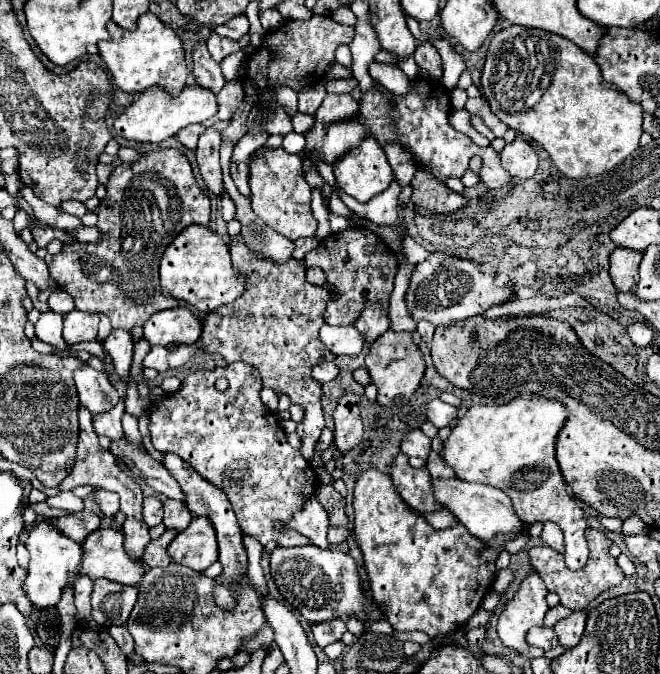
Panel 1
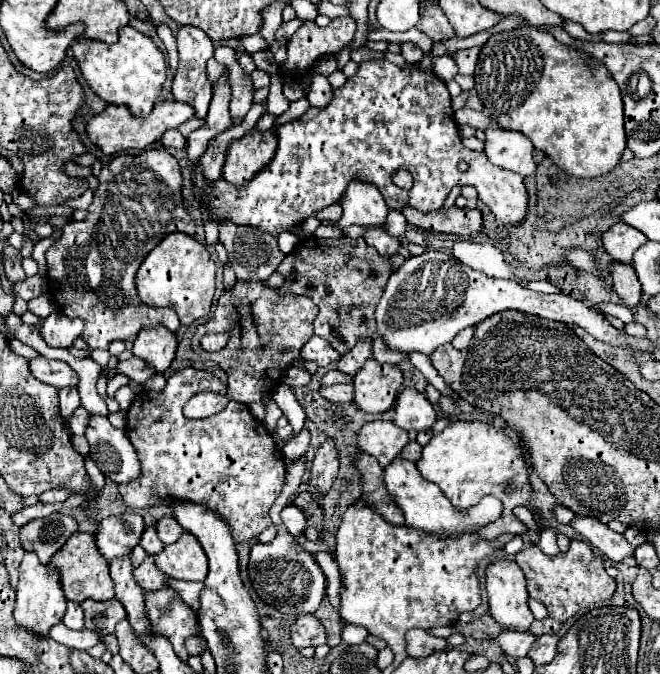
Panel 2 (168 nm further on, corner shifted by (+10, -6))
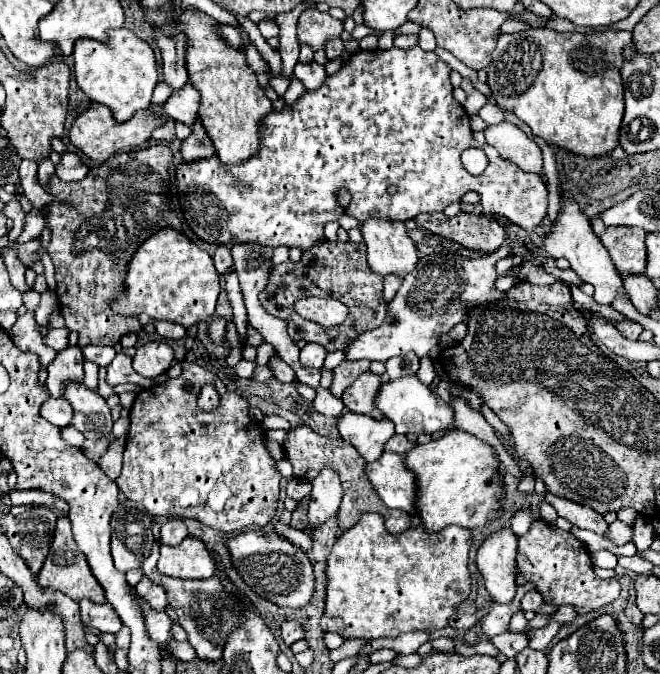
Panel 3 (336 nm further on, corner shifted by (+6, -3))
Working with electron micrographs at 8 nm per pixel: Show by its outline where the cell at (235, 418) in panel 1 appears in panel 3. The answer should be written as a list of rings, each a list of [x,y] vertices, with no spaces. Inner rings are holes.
[[[182,363],[182,373],[176,379],[168,379],[162,385],[154,385],[136,395],[130,409],[130,431],[124,449],[124,467],[116,479],[118,489],[126,499],[140,503],[150,515],[168,517],[192,517],[204,525],[236,533],[250,527],[264,527],[274,519],[278,503],[280,475],[274,469],[276,461],[266,451],[266,435],[248,417],[248,403],[238,393],[232,393],[224,383],[208,369],[196,363]],[[184,385],[192,385],[192,393],[184,391]],[[204,385],[214,385],[220,403],[212,411],[198,407],[198,395]]]

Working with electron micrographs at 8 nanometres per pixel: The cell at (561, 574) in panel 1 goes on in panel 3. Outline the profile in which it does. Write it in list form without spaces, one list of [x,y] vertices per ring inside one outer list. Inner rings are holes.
[[[536,519],[528,533],[518,537],[516,565],[526,581],[532,581],[542,595],[548,595],[556,605],[574,605],[578,615],[600,609],[620,595],[620,585],[616,579],[598,579],[594,575],[594,565],[584,543],[576,541],[572,533],[562,531],[542,519]]]

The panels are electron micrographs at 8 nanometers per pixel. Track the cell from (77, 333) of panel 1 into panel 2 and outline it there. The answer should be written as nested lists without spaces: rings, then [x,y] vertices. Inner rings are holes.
[[[62,312],[50,314],[50,318],[46,318],[40,328],[44,342],[52,348],[72,346],[74,340],[82,334],[82,330],[84,330],[84,322],[80,318],[68,318]]]

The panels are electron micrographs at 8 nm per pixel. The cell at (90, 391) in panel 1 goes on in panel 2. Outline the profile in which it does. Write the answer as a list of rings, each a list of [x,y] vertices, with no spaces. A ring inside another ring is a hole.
[[[38,356],[30,360],[30,370],[38,380],[46,384],[52,384],[58,388],[78,388],[78,374],[66,362]]]

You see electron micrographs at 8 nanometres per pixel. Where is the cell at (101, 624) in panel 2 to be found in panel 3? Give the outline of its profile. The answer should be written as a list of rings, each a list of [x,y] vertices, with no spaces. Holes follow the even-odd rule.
[[[88,599],[80,601],[80,619],[84,625],[90,625],[102,633],[118,633],[122,627],[122,621],[114,615],[114,609],[108,603],[96,605]]]

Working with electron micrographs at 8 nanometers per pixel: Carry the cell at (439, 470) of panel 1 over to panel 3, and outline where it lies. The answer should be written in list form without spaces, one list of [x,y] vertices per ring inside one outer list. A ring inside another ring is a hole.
[[[394,435],[388,443],[386,443],[386,451],[396,451],[396,453],[408,453],[414,447],[414,443],[410,443],[406,439],[406,435]]]

